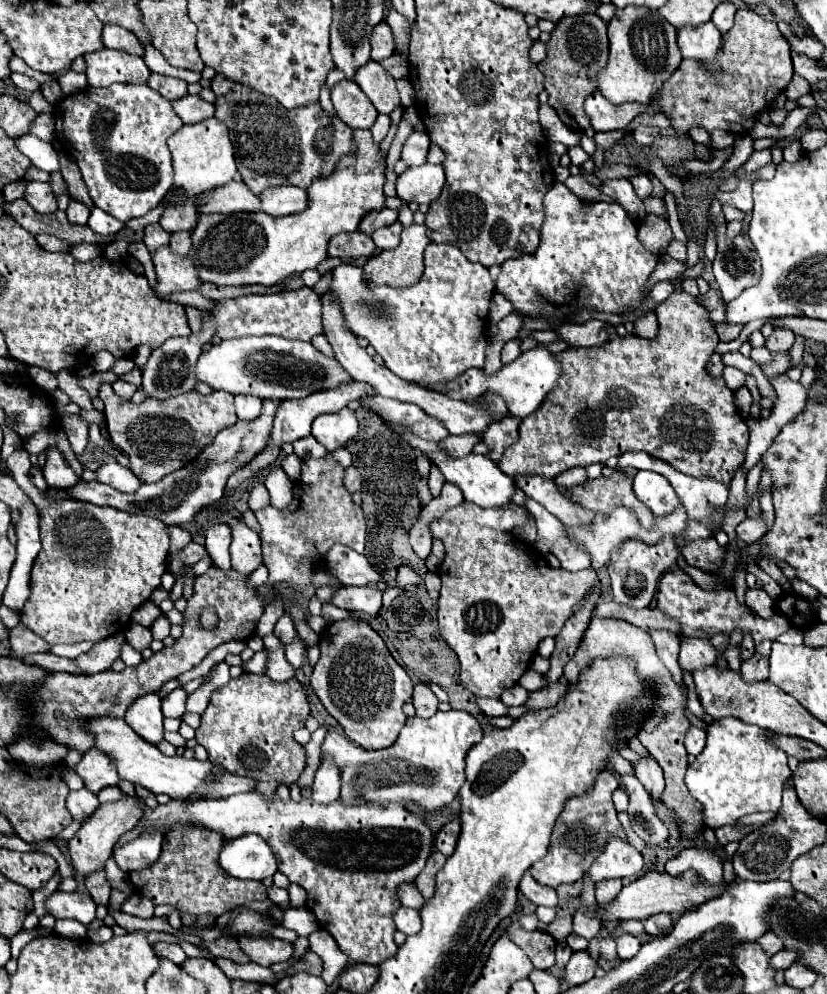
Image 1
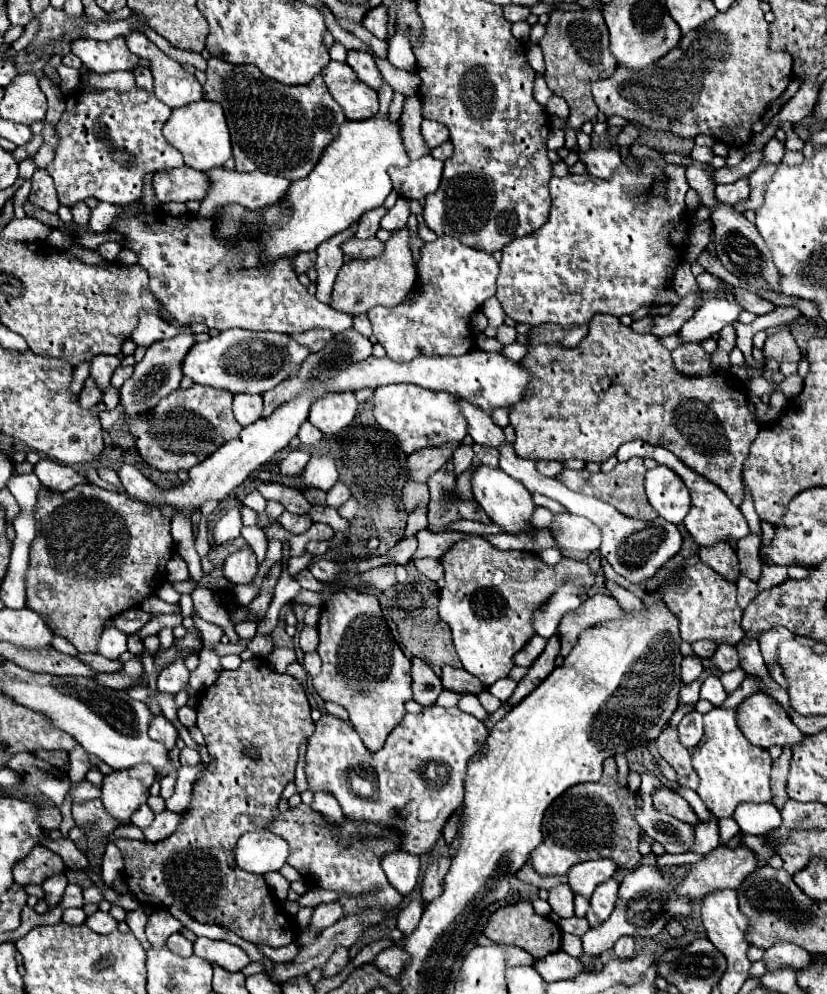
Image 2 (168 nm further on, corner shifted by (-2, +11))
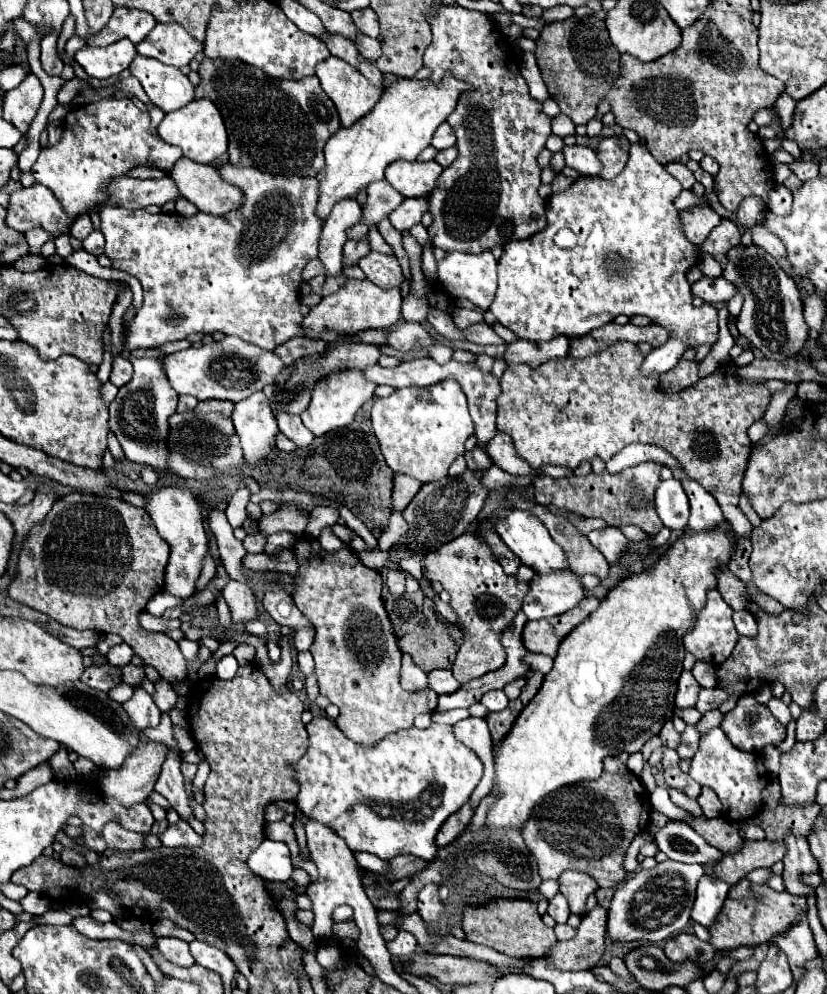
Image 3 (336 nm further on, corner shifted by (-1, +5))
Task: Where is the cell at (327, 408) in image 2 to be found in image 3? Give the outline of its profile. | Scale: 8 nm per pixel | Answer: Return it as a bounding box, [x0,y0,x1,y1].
[301,369,377,437]

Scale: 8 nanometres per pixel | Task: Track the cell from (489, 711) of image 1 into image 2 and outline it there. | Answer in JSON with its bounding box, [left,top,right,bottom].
[442,665,486,695]

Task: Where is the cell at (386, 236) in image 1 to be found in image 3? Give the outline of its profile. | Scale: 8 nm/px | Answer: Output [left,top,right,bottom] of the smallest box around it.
[389,195,429,233]

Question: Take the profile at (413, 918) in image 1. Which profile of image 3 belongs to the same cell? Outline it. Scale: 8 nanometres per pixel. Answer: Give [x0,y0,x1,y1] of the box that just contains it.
[387,931,417,959]

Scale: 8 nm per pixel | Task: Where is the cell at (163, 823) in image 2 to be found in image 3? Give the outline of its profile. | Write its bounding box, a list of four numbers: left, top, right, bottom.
[159,821,203,847]

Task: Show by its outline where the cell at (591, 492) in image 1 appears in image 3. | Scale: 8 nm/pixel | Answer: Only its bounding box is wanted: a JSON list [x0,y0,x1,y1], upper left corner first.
[533,463,663,535]

